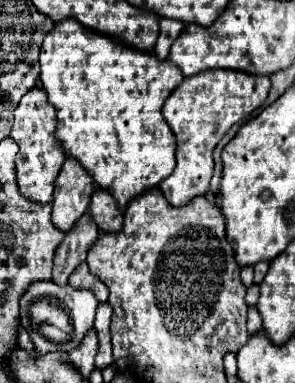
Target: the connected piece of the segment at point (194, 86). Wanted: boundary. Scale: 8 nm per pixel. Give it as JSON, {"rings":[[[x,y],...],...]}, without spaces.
{"rings":[[[208,70],[208,74],[184,78],[184,82],[172,92],[162,108],[162,116],[176,136],[176,168],[158,186],[172,206],[184,206],[196,196],[208,192],[214,170],[212,152],[216,144],[224,138],[232,124],[260,108],[268,92],[270,78],[256,78],[234,70]]]}

